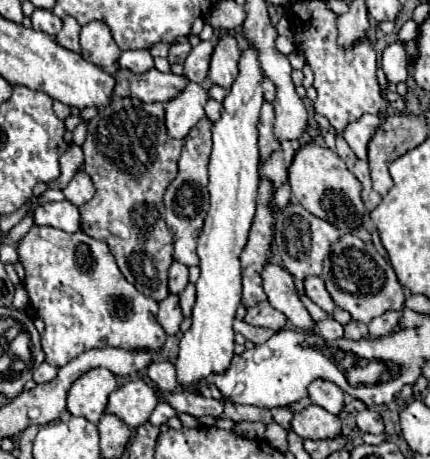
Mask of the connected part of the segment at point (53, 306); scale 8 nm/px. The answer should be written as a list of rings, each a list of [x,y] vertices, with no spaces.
[[[31,227],[29,233],[17,243],[17,253],[19,253],[19,259],[25,267],[25,283],[23,287],[27,289],[27,295],[29,295],[29,301],[31,305],[35,307],[39,319],[45,323],[45,331],[41,335],[41,343],[43,343],[43,353],[47,355],[47,363],[53,365],[53,367],[63,367],[65,363],[69,363],[71,359],[75,359],[77,355],[81,355],[83,351],[89,351],[89,349],[105,349],[105,347],[119,347],[119,349],[129,349],[129,351],[159,351],[165,343],[165,331],[163,327],[159,327],[155,315],[157,315],[157,303],[155,299],[151,297],[145,297],[135,285],[131,285],[123,273],[119,271],[117,263],[115,263],[115,257],[113,253],[109,251],[109,247],[103,243],[103,241],[97,241],[97,239],[91,239],[89,235],[85,235],[83,231],[77,231],[73,235],[65,233],[65,231],[59,231],[59,229],[53,229],[53,227]]]

